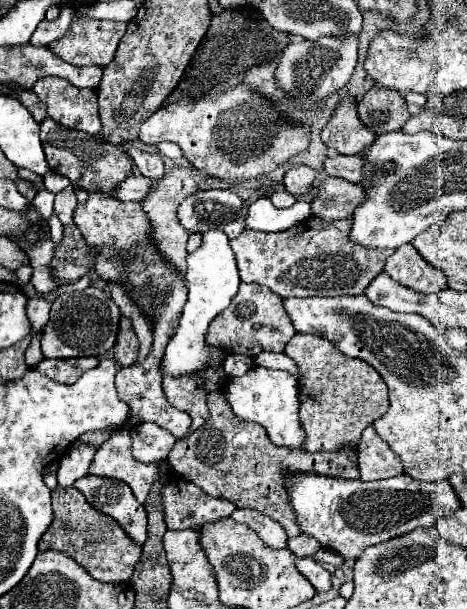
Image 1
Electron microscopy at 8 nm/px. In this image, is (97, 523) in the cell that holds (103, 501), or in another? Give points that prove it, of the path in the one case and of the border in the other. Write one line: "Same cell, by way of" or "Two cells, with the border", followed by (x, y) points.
Two cells, with the border (73, 486), (85, 496), (87, 502), (97, 512), (102, 512), (113, 518), (117, 524), (121, 525), (125, 534), (135, 544), (142, 546)

